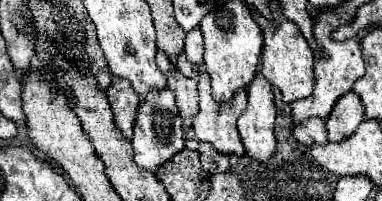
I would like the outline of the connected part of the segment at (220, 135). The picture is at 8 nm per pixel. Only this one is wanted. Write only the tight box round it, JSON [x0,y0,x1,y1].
[193,68,247,156]

